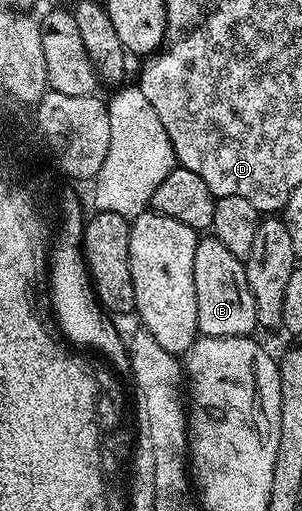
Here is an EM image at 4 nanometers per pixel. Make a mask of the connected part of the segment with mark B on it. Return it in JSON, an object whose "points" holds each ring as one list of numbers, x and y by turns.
{"points":[[208,234,197,239,194,250,194,298,198,302,196,331,201,336,234,338,252,336,257,331,254,314,254,294,250,294,250,282,246,282,244,261,239,260,222,242]]}

